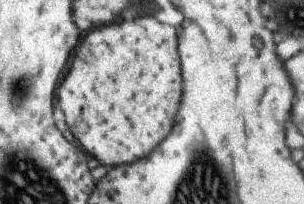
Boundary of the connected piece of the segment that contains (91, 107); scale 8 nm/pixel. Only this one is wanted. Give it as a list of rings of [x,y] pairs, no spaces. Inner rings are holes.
[[[138,16],[96,28],[82,40],[62,90],[58,90],[58,106],[82,146],[102,164],[114,166],[146,158],[172,132],[180,94],[182,62],[178,54],[178,30],[154,16]]]

